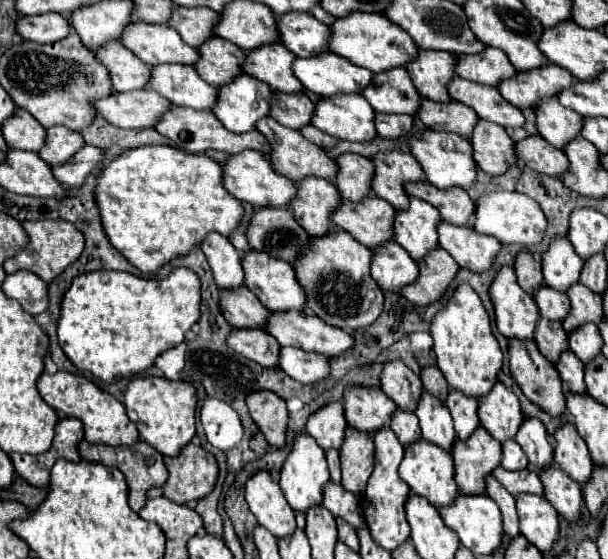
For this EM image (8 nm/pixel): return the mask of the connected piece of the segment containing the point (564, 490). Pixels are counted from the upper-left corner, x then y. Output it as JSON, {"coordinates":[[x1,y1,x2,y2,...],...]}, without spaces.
{"coordinates":[[554,464,542,468,538,476,544,486,544,498,556,508,556,512,566,520,576,520,582,514,584,504,580,484]]}

